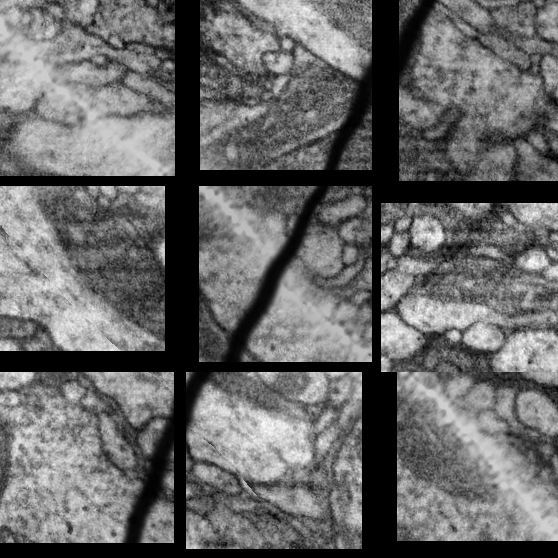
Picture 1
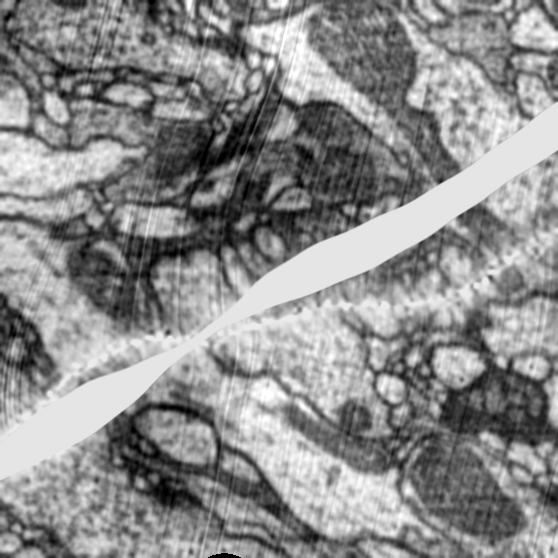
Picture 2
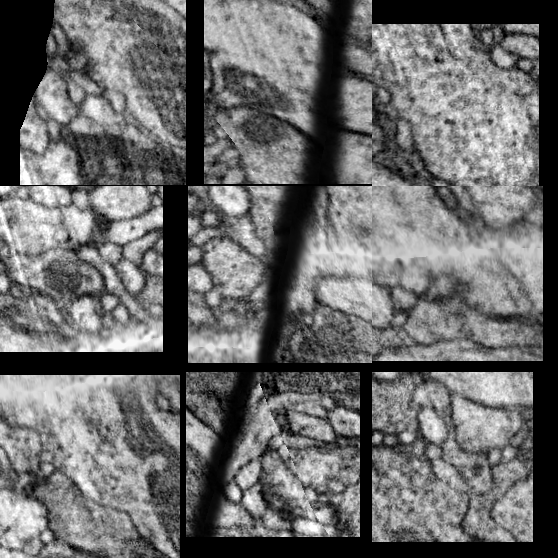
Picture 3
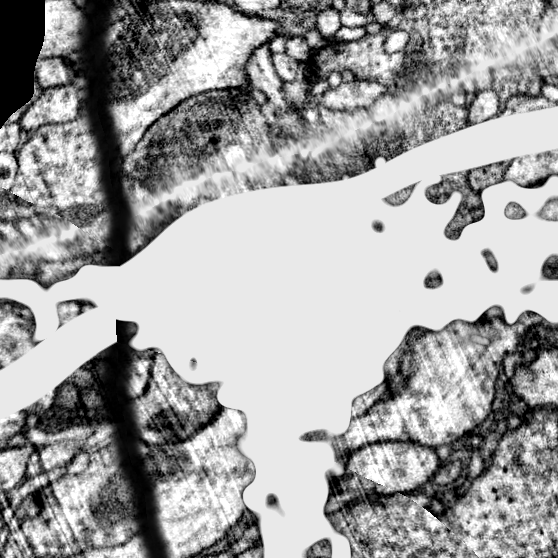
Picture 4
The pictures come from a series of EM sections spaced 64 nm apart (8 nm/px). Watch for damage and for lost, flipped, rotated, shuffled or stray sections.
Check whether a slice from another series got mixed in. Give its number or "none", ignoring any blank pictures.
none

